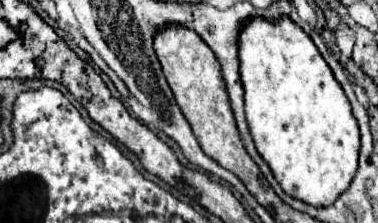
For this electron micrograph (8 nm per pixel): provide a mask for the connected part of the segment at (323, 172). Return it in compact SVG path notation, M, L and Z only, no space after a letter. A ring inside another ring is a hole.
M287 16L279 20L249 18L239 30L239 74L245 90L245 116L255 140L257 152L273 170L275 180L299 200L321 206L333 204L345 188L349 188L359 158L359 126L351 114L351 104L335 80L329 64L313 40Z

